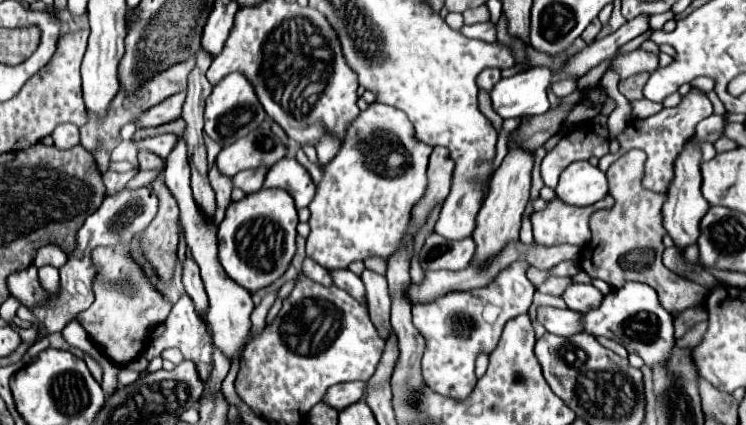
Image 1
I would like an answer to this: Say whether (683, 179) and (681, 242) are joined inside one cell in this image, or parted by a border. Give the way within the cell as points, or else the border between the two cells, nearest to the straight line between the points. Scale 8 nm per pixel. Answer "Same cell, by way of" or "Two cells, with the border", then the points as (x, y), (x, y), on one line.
Same cell, by way of (682, 201), (692, 238)

